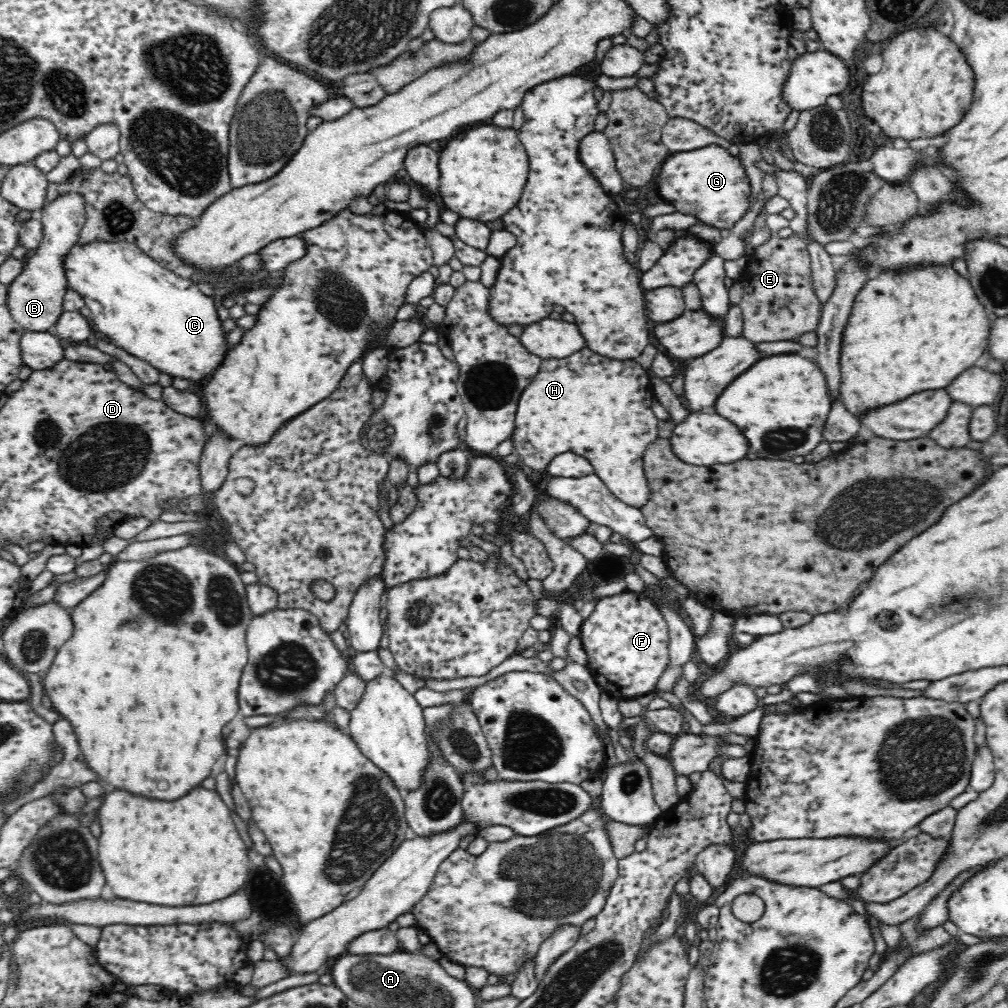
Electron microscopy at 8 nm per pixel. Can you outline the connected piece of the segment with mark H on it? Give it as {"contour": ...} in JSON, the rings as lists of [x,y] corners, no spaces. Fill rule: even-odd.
{"contour":[[[588,347],[566,358],[542,359],[538,374],[522,390],[516,406],[511,434],[513,452],[521,462],[536,472],[546,472],[558,454],[572,452],[582,455],[592,463],[593,473],[603,480],[616,498],[640,509],[651,493],[642,468],[642,456],[650,443],[658,438],[658,418],[652,411],[654,398],[656,393],[649,376],[636,359],[611,359],[594,353]]]}

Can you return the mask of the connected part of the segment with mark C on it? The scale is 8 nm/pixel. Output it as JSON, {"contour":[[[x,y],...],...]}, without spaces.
{"contour":[[[94,241],[88,244],[76,243],[65,256],[65,277],[70,290],[76,290],[91,312],[90,322],[112,342],[128,354],[150,363],[156,370],[174,378],[202,380],[214,372],[230,350],[224,329],[218,317],[218,299],[204,294],[198,288],[196,279],[187,279],[156,262],[144,254],[135,244]]]}

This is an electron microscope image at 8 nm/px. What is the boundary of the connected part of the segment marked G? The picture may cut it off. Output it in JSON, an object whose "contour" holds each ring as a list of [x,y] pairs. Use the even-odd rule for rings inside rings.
{"contour":[[[716,144],[673,152],[666,157],[658,172],[658,192],[682,214],[689,214],[703,224],[730,230],[749,209],[751,186],[746,169],[739,158]]]}

